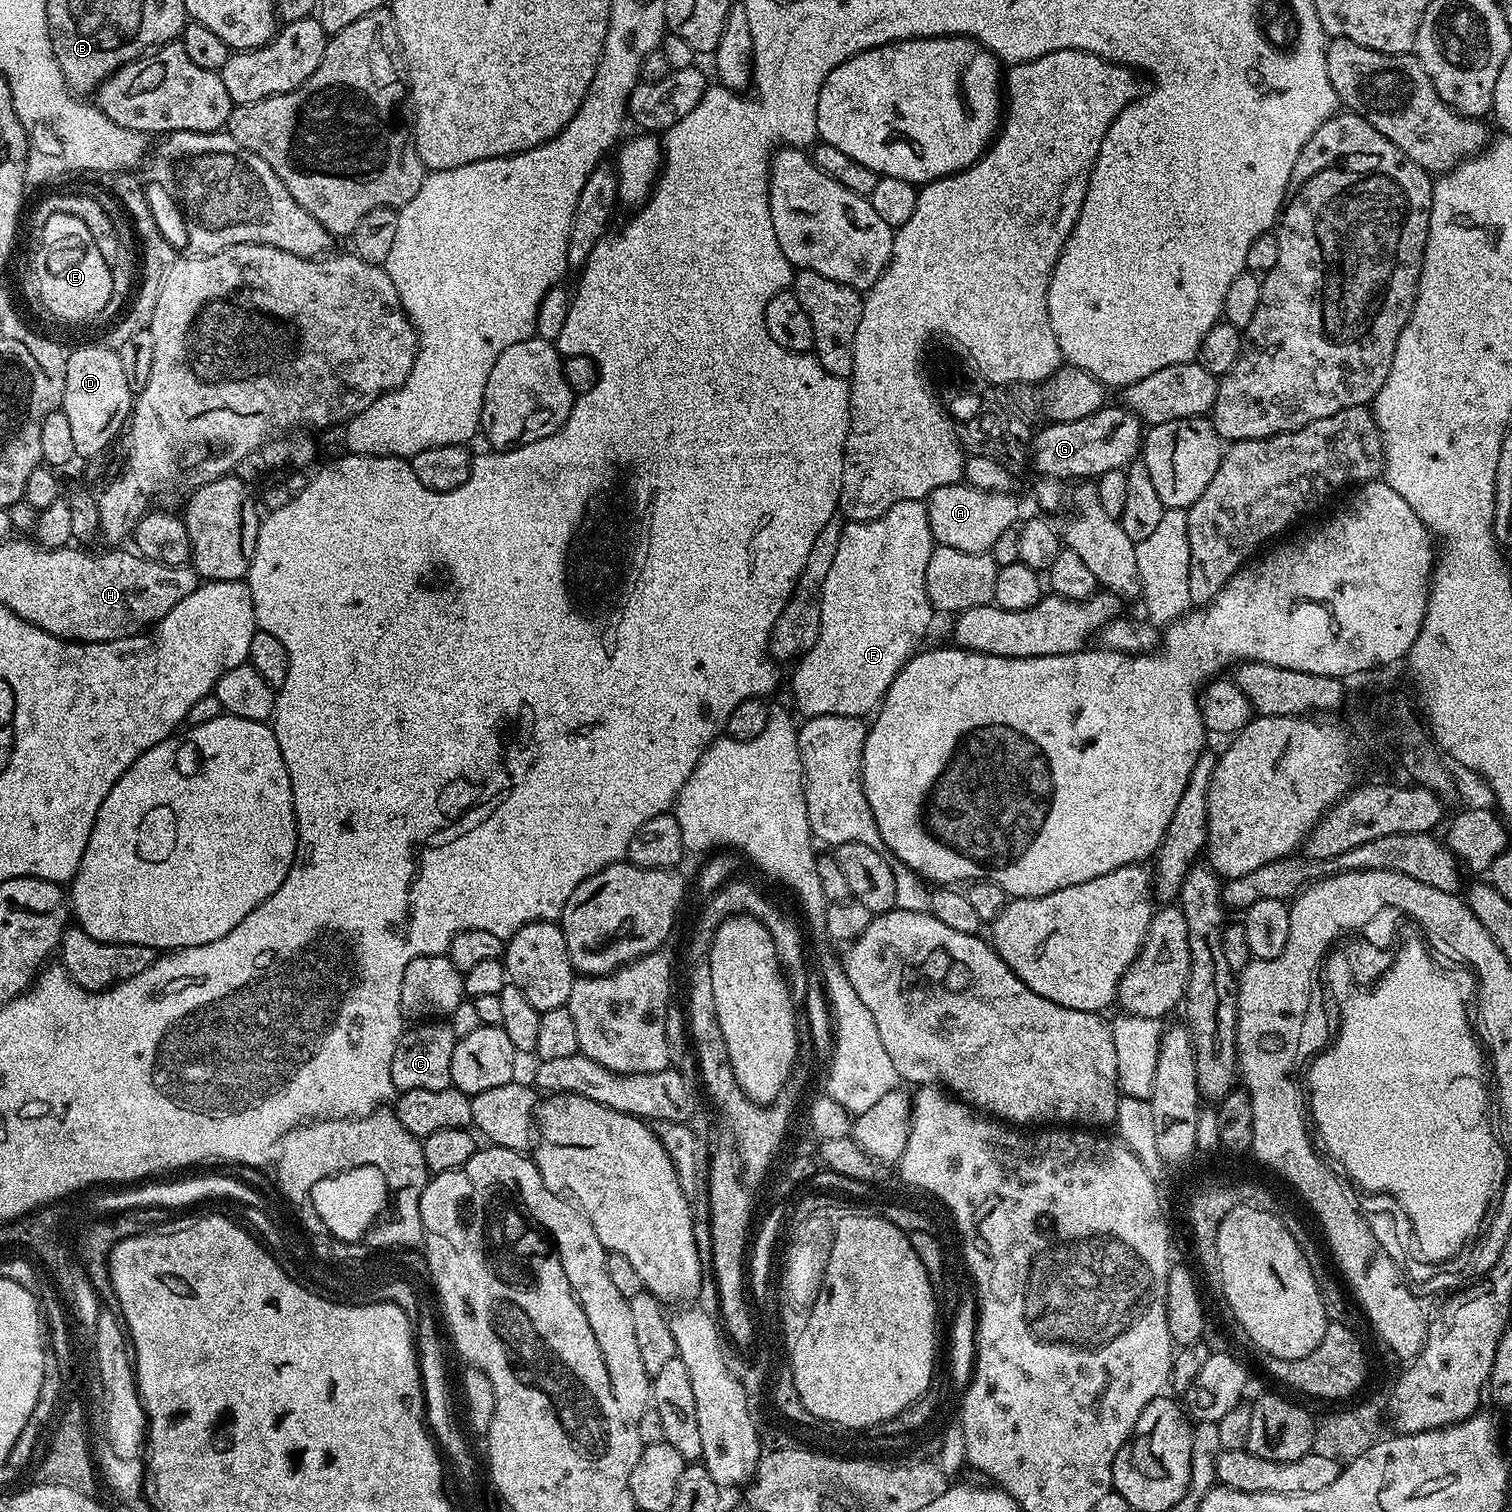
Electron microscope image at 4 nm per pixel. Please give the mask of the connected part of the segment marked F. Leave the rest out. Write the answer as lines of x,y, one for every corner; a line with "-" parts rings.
903,500
894,506
877,520
857,520
848,522
841,527
838,538
838,554
834,554
834,562
830,566
830,571
826,573
826,578
820,584
820,609
822,610
822,626
818,634
818,642
804,656
799,657
795,665
796,673
792,676
792,696
796,699
795,711
801,712
801,717
809,718
818,715
850,715
861,718
875,713
879,708
881,700
888,692
888,687
894,682
894,678
904,668
904,663
916,655
920,644
924,640
924,635
928,632
928,627
932,624
934,609
930,598
926,594
926,566
930,563
930,554
934,547
932,531
928,525
928,506
924,500

